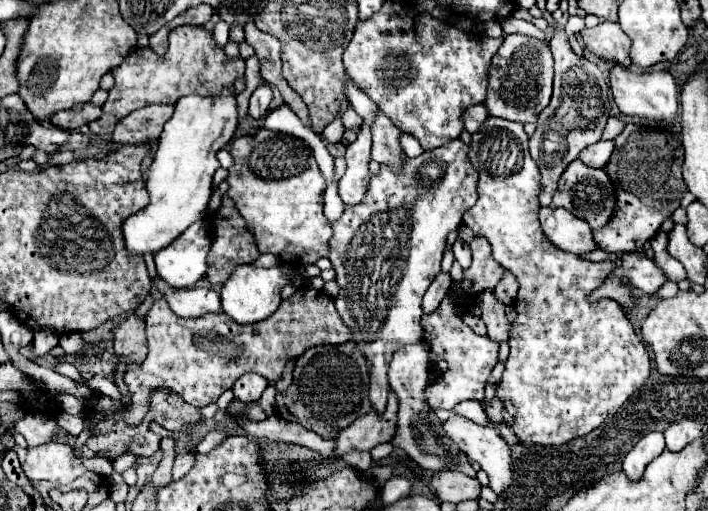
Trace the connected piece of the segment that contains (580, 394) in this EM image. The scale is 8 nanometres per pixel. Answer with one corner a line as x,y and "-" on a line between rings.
489,116
481,124
481,130
471,134
467,156
473,168
479,172
479,200
471,210
463,214
463,224
469,226
475,236
485,236
489,240
493,246
493,258
519,282
519,294
515,298
517,318
509,330
511,352
495,398
505,406
515,408
515,416
509,428
523,444
559,446
575,436
589,434
601,426
605,418
613,416
619,406
647,382
651,358
645,344
635,334
633,324
625,318
617,302
607,298
599,304
589,304
585,300
591,290
599,288
605,282
609,272
615,268
615,262
583,260
575,254
551,246
551,242
545,238
537,218
541,208
541,174
529,154
529,136
525,134
523,124

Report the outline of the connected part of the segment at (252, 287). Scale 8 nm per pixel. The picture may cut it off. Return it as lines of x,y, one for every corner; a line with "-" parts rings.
241,264
233,270
231,278
223,284
223,290
221,290
223,312
239,324
253,324
253,322
259,322
263,318
269,318
281,304
279,292
285,284
287,284
287,278
285,278
281,266
255,268
249,264

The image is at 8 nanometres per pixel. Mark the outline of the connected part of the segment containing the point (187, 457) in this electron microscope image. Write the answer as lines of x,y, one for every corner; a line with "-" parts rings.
191,452
177,454
175,456
175,462
173,462
173,480
183,478
193,468
193,462
195,462
195,456

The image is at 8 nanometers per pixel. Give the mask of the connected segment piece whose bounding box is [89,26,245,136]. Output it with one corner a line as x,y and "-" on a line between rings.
181,26
171,32
167,54
159,56
149,48
137,48
111,72
115,76
115,86
109,90
109,98
103,104
105,114
89,124
91,132
97,136
109,136
123,116
149,104
175,104
187,94
217,96
223,90
235,94
235,80
243,78
245,64
241,58
225,58
225,52
215,46
211,32
205,28

